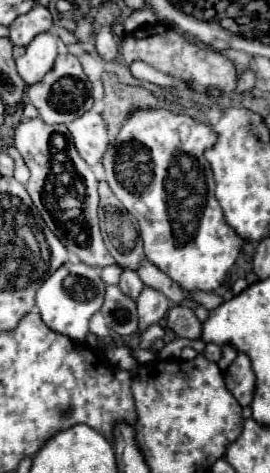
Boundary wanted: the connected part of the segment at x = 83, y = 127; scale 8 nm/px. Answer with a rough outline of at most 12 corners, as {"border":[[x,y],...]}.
{"border":[[101,114],[69,124],[73,144],[89,166],[103,158],[109,138]]}

